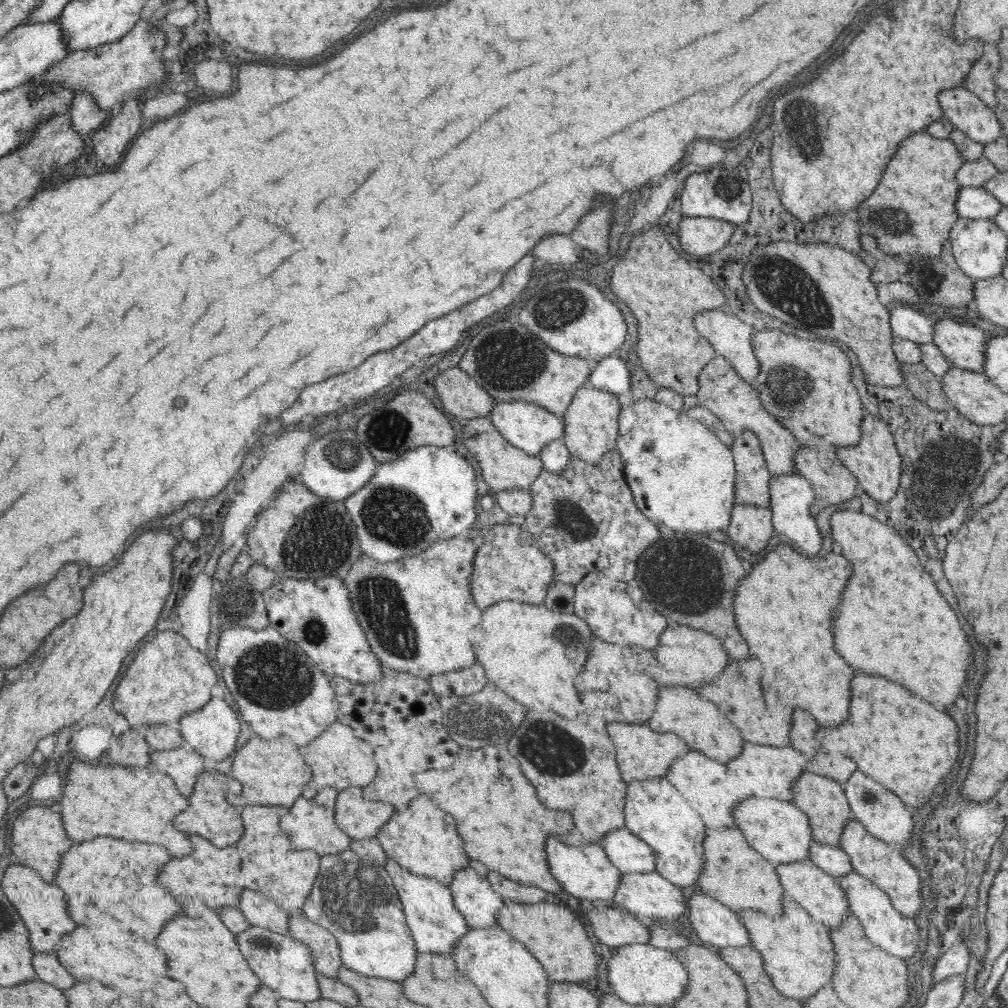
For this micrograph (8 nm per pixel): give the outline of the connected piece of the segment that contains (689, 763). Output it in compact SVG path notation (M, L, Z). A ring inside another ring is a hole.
M689 749L686 754L676 758L672 766L668 768L666 778L674 785L679 793L699 812L700 818L708 827L718 829L734 828L734 806L744 800L746 789L742 791L740 784L732 784L728 767L725 763L711 759L700 751ZM738 786L738 788L736 788Z

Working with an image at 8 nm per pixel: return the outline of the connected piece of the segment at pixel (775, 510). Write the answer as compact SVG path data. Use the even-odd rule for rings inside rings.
M780 474L770 478L770 510L772 513L773 527L779 536L791 543L800 552L818 554L822 550L822 534L816 525L816 520L810 513L810 506L814 503L815 493L809 480L802 475Z

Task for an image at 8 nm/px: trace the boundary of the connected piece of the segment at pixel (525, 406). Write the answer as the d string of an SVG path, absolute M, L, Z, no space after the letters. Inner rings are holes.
M501 401L495 403L489 418L500 435L516 449L530 455L538 454L551 442L564 437L565 425L561 416L528 401Z

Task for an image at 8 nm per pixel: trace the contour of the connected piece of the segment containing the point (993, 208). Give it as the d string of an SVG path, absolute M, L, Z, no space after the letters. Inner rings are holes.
M961 187L958 190L956 211L959 217L992 221L1003 207L984 187Z

